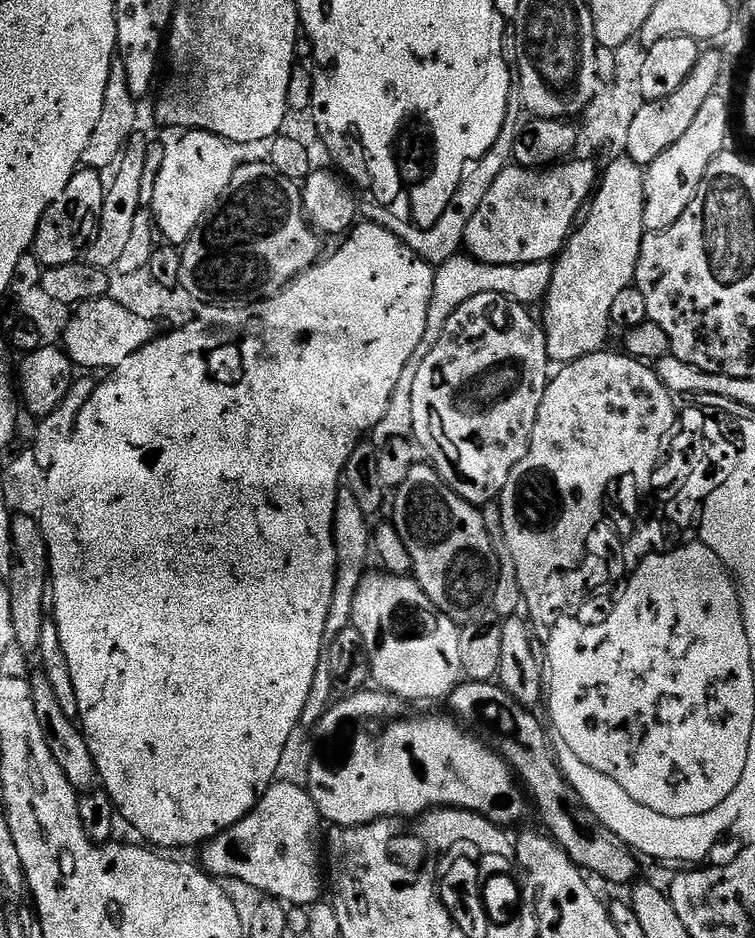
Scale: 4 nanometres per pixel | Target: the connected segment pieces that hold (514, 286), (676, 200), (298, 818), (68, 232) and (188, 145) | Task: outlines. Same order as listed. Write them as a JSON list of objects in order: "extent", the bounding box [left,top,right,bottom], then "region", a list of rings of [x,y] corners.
[{"extent":[370,254,552,446],"region":[[[457,254],[445,264],[435,269],[434,290],[430,298],[430,310],[426,314],[426,334],[422,334],[422,342],[418,342],[418,350],[406,362],[406,370],[402,370],[402,378],[398,378],[398,386],[394,386],[394,394],[390,394],[390,406],[386,406],[386,414],[382,414],[382,422],[373,428],[370,440],[373,445],[381,446],[392,438],[412,436],[414,426],[414,378],[418,375],[418,366],[426,362],[426,354],[438,342],[442,330],[446,326],[446,318],[462,306],[462,302],[470,302],[470,298],[478,298],[478,294],[502,294],[508,300],[517,300],[525,306],[539,305],[548,294],[552,264],[549,261],[536,261],[533,264],[492,265],[484,264],[469,254]]]},{"extent":[643,94,730,233],"region":[[[717,94],[706,98],[705,105],[698,110],[690,129],[682,134],[666,153],[647,167],[644,177],[643,224],[649,233],[665,232],[686,210],[701,185],[710,162],[718,153],[725,151],[728,138],[730,112],[727,102]]]},{"extent":[202,783,322,906],"region":[[[280,783],[269,784],[250,812],[203,845],[202,867],[213,878],[246,882],[285,905],[311,906],[321,899],[322,817],[307,787]]]},{"extent":[34,170,104,268],"region":[[[78,170],[70,178],[66,190],[46,210],[34,241],[34,255],[44,268],[75,264],[85,255],[85,249],[96,235],[104,198],[102,178],[96,170]]]},{"extent":[150,130,238,246],"region":[[[195,130],[185,131],[181,136],[184,136],[181,140],[167,145],[150,207],[159,235],[164,235],[163,239],[173,246],[185,244],[205,214],[216,207],[238,167],[233,145],[221,136]]]}]

